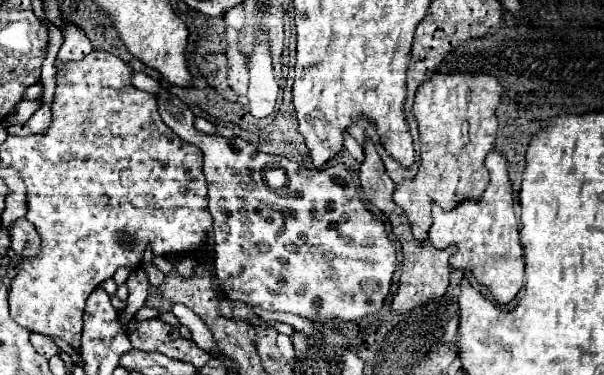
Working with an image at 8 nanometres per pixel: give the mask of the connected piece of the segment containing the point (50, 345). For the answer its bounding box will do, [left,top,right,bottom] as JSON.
[30,334,62,358]

